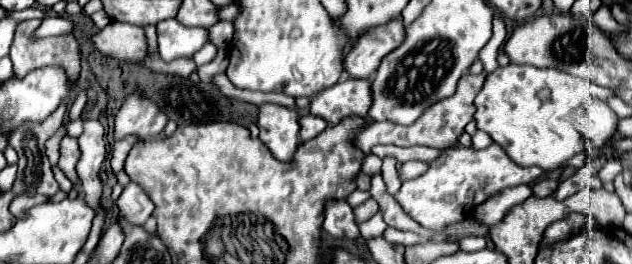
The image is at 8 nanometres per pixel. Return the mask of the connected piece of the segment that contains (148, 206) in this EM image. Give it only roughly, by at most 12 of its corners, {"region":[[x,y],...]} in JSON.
{"region":[[132,183],[124,187],[116,205],[118,219],[142,225],[154,203]]}

